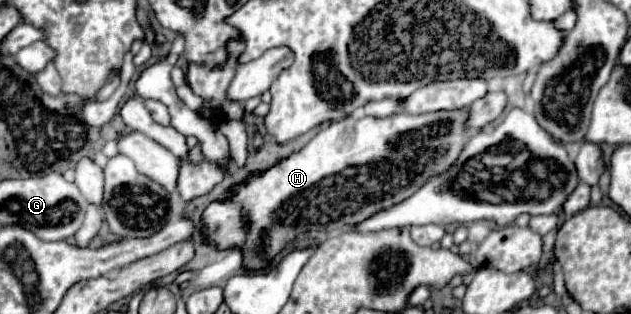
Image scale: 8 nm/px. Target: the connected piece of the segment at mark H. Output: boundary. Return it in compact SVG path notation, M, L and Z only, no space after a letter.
M457 109L457 111L435 111L435 113L425 113L425 115L409 115L409 113L395 113L389 117L363 117L363 119L353 119L353 117L345 117L341 121L331 123L329 127L321 129L301 151L291 153L289 157L279 159L275 165L271 165L265 171L257 171L251 173L247 181L237 183L229 189L229 197L223 199L215 199L209 203L209 207L203 211L203 239L207 245L215 245L219 251L221 249L241 249L243 251L243 269L247 271L263 271L271 265L273 257L279 255L293 237L303 237L309 231L333 231L339 229L343 225L357 225L369 217L373 217L379 211L385 211L405 199L409 199L419 187L423 187L431 177L441 175L445 171L451 169L451 165L457 161L459 153L463 151L463 147L467 145L467 129L465 129L465 121L469 119L469 111L467 109Z

